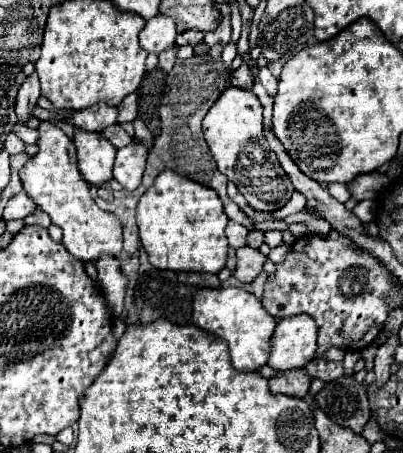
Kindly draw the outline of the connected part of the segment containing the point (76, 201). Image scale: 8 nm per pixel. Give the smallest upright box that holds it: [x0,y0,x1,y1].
[20,123,122,263]

